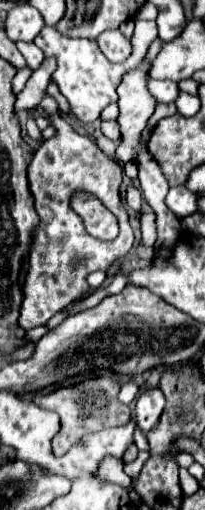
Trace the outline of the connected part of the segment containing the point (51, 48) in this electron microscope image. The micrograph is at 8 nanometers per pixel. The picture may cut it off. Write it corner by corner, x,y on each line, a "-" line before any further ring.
134,20
134,35
132,35
132,53
130,57
124,61
124,63
112,63
108,61
96,41
90,41
90,39
70,39
70,37
62,37
54,27
44,27
40,31
40,37
36,37
36,45
44,51
46,57
56,57
58,59
58,69
56,73
52,75
52,79
58,83
60,87
60,93
68,99
70,103
70,111
72,115
76,115
76,119
80,119
82,123
90,123
90,121
96,121
102,113
102,109
108,105
108,103
114,103
116,101
116,87
120,83
120,77
124,77
124,73
128,73
128,69
136,67
150,43
158,37
158,31
156,31
155,21
146,20

